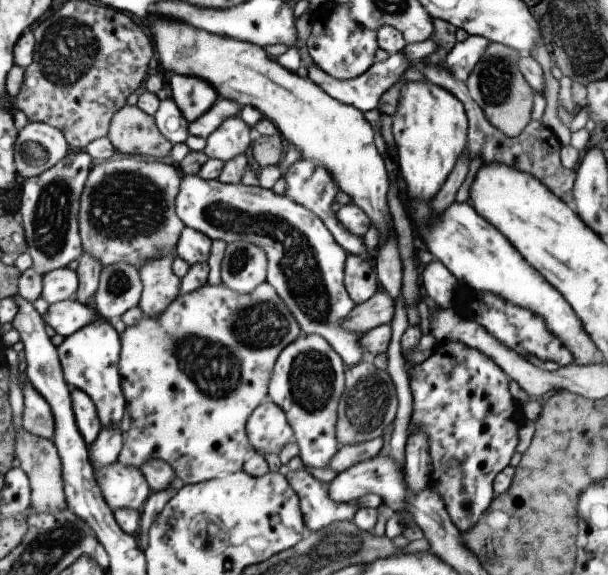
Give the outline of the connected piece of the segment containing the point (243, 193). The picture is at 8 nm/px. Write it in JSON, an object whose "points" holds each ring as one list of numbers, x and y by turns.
{"points":[[197,174,192,176,180,175,178,194,174,198,176,216,187,226,202,232,206,238,222,240,226,244,242,240,260,248,266,255,265,281,272,286,276,296,284,302,294,320,298,323,303,334,318,334,330,345,330,348,340,356,346,366,354,366,366,359,360,346,360,335,350,334,342,330,340,322,348,316,355,304,350,300,344,288,344,263,347,253,334,240,331,232,326,230,322,220,310,212,308,208,295,203,286,195,274,194,270,189,244,186,244,184,221,183,217,179,204,180]]}

